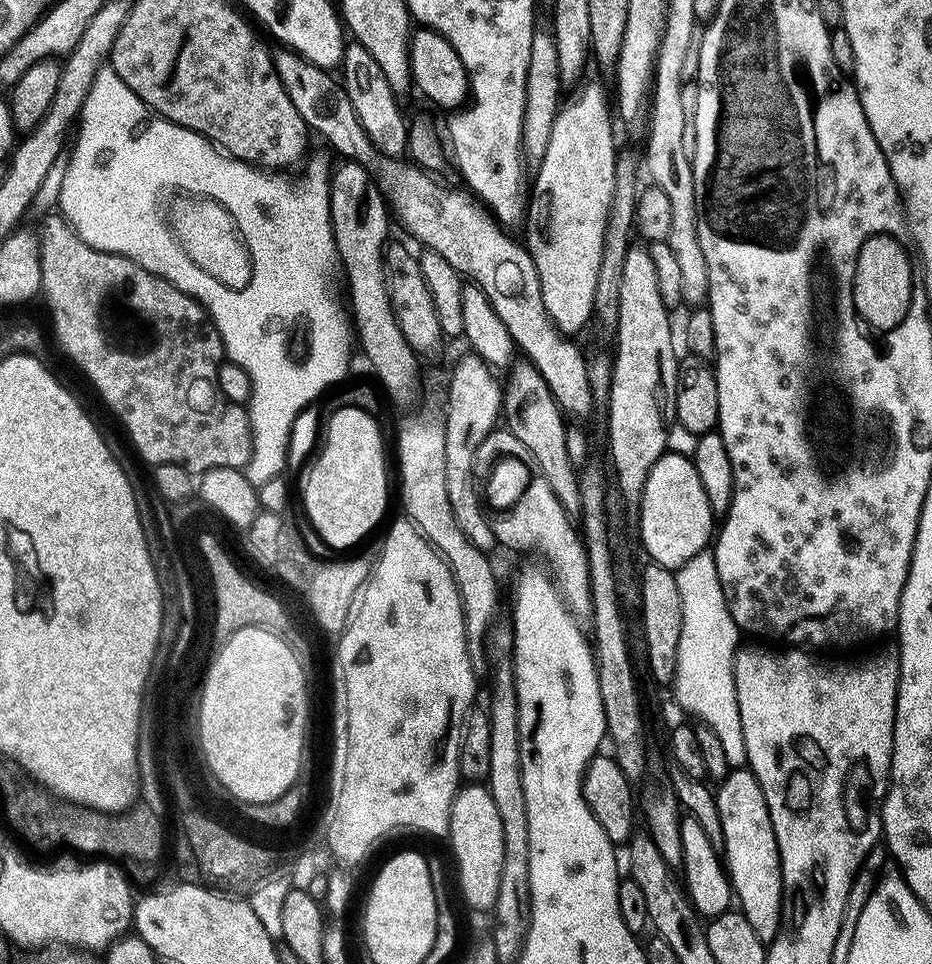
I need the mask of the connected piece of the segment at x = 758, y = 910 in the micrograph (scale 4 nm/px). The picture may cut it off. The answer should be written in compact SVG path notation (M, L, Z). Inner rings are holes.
M745 766L733 768L715 789L718 815L725 839L722 859L728 870L728 881L732 883L735 903L744 913L746 922L754 926L754 934L770 942L780 928L780 903L784 897L782 870L778 842L774 838L774 826L770 822L770 810L758 786L758 778L752 769Z

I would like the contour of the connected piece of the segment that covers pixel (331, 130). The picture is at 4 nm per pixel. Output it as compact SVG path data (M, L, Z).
M276 46L271 49L271 53L279 80L290 94L290 100L298 110L301 121L324 136L345 159L356 160L365 166L371 164L378 157L377 149L365 134L343 85L337 79L335 81L327 69L302 59L290 48Z

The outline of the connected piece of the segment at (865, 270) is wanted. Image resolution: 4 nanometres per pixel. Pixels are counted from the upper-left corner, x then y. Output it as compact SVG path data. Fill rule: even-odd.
M869 235L853 265L850 291L856 313L875 331L902 323L912 307L912 266L903 246L890 236Z

